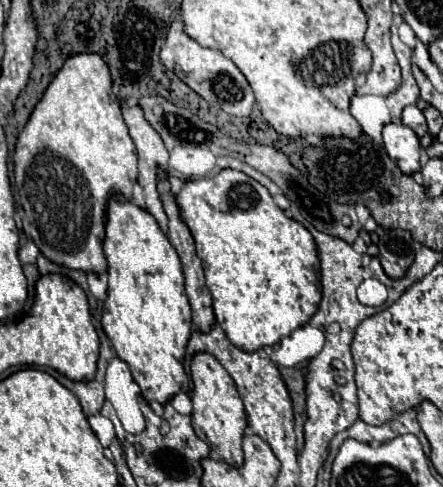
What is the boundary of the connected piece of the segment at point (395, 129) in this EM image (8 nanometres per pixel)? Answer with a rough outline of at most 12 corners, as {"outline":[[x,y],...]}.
{"outline":[[404,124],[382,130],[384,148],[404,174],[420,170],[420,138]]}

